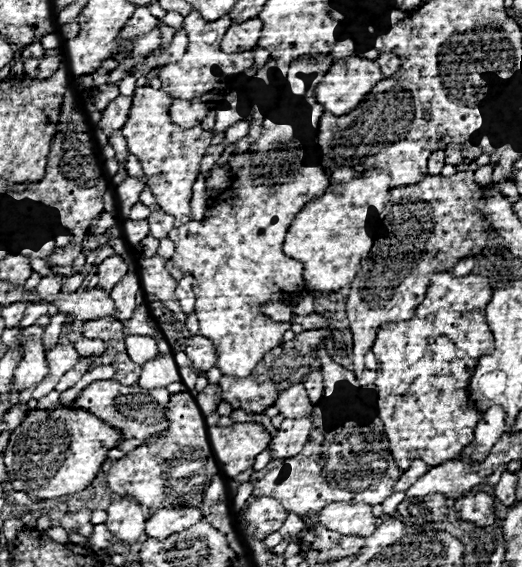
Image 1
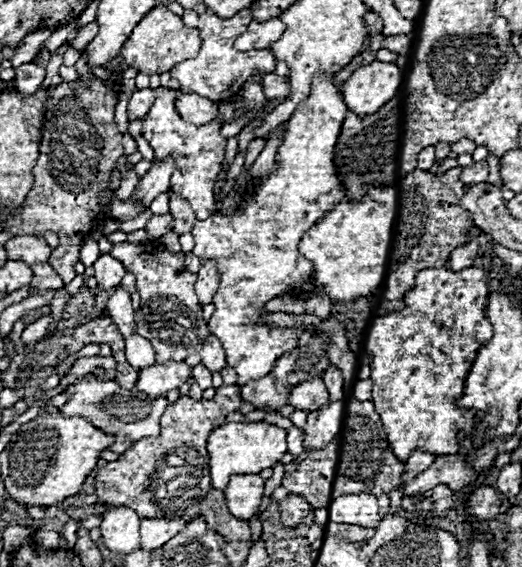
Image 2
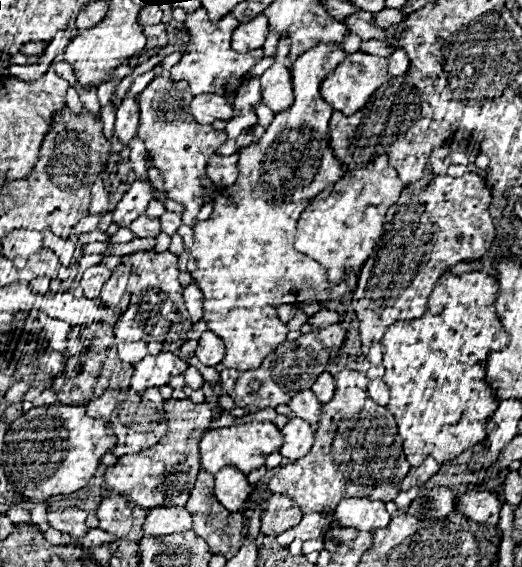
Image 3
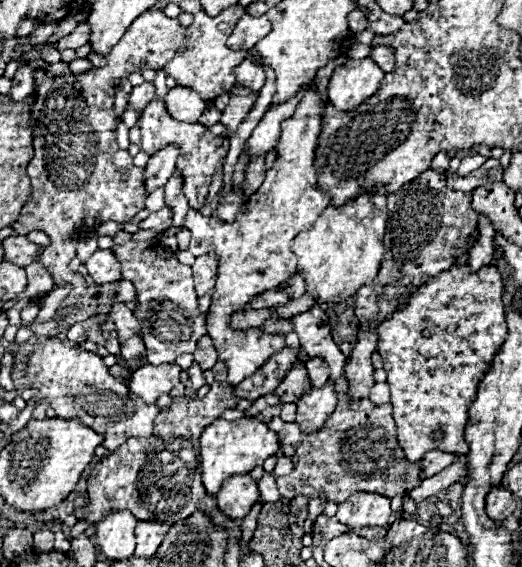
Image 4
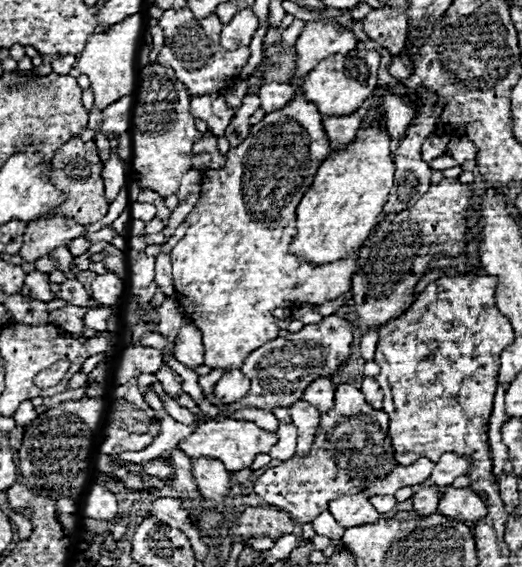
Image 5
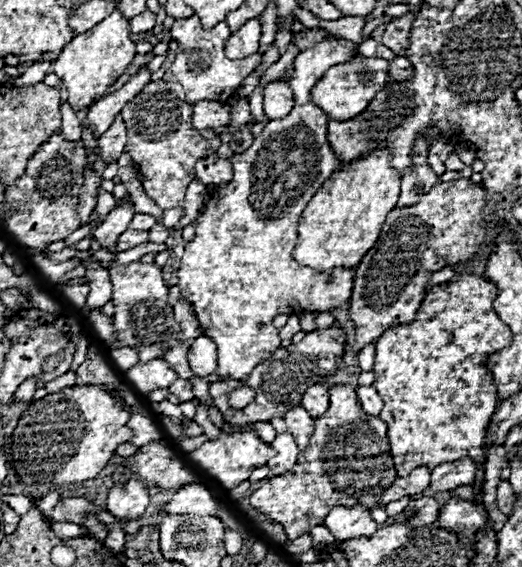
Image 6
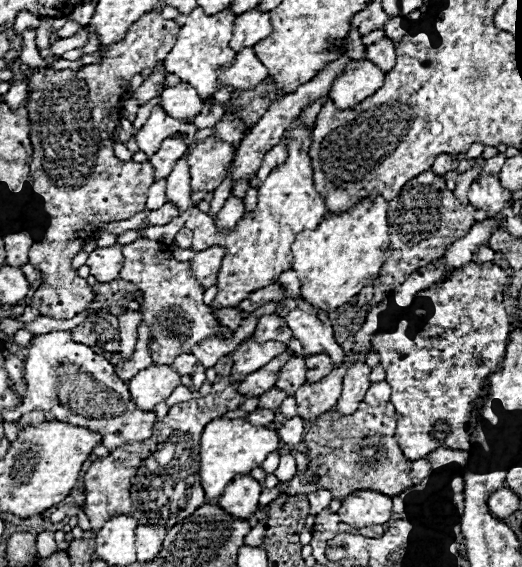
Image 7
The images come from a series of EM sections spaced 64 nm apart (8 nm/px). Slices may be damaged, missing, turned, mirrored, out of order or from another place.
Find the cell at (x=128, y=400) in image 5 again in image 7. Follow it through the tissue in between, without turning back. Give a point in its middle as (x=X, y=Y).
(x=81, y=389)

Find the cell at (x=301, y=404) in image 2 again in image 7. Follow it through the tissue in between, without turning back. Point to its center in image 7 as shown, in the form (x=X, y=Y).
(x=295, y=375)

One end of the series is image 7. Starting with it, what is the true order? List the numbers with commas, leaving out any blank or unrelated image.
7, 4, 2, 1, 3, 6, 5

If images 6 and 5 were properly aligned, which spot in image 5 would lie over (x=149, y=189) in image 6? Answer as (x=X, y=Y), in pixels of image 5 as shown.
(x=148, y=177)

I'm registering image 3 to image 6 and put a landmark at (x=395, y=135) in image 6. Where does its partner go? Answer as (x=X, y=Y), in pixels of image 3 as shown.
(x=398, y=132)

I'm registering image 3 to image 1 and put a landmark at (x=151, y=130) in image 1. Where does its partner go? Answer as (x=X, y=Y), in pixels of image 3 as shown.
(x=165, y=126)

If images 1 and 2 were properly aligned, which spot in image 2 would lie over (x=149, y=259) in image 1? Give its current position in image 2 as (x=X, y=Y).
(x=168, y=256)

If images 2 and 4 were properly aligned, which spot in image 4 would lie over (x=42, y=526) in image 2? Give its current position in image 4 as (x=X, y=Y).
(x=39, y=525)

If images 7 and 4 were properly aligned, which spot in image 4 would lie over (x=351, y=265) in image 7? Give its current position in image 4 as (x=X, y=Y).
(x=351, y=265)

